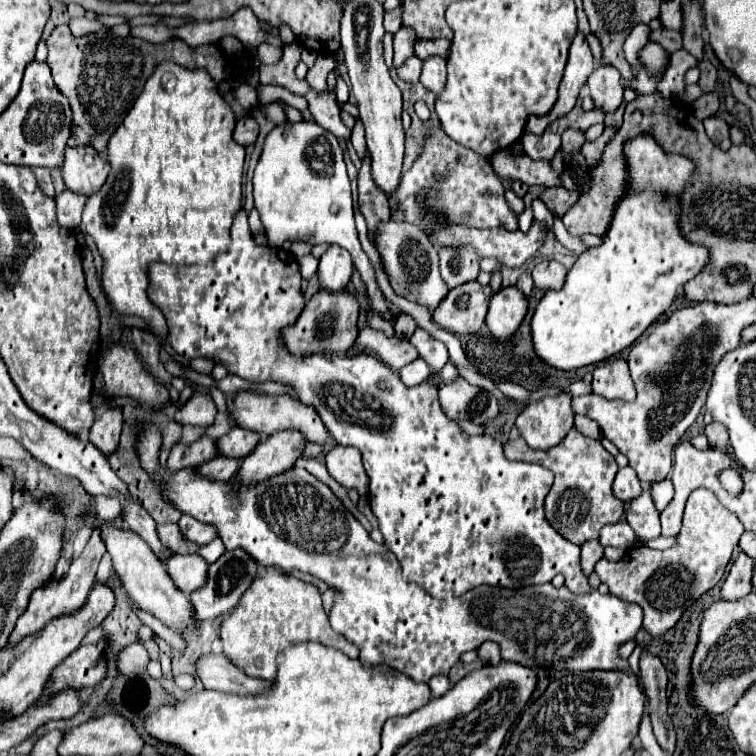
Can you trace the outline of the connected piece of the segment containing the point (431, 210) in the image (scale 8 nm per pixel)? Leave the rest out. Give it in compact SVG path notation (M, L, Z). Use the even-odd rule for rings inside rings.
M435 131L433 137L427 141L423 153L419 159L413 163L413 167L405 173L401 179L397 191L389 197L389 209L391 215L395 215L397 223L407 223L419 225L421 229L429 229L435 223L443 221L457 221L457 223L467 223L475 227L509 227L517 229L517 215L509 209L503 197L503 183L499 177L493 173L491 165L487 159L481 155L475 155L475 151L461 147L453 139L449 139L443 131ZM443 175L445 179L439 183L439 191L431 191L427 197L427 207L417 207L415 203L415 193L423 187L433 187Z

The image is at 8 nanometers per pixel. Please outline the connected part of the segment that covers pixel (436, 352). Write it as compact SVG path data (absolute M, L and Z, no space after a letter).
M417 327L415 329L415 333L413 333L413 337L409 339L411 341L411 345L419 351L419 357L433 369L433 373L427 377L427 383L435 383L435 387L439 387L439 383L441 383L441 377L439 377L439 371L443 369L443 365L447 363L447 359L449 359L449 355L447 355L447 347L441 343L441 341L437 341L437 339L433 339L425 329L421 329L421 327Z

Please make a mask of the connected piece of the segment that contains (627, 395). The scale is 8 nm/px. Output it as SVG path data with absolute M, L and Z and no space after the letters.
M615 359L611 363L599 365L593 371L593 393L607 399L631 401L635 399L635 385L629 375L625 359Z

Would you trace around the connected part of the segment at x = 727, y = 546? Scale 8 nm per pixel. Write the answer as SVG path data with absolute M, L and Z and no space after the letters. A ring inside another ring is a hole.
M697 489L687 499L683 529L679 541L671 549L657 551L645 545L631 547L619 561L609 561L605 557L599 559L595 573L613 595L639 603L647 617L647 631L659 637L679 621L683 611L695 599L719 583L741 533L743 525L719 503L717 497L711 491Z

